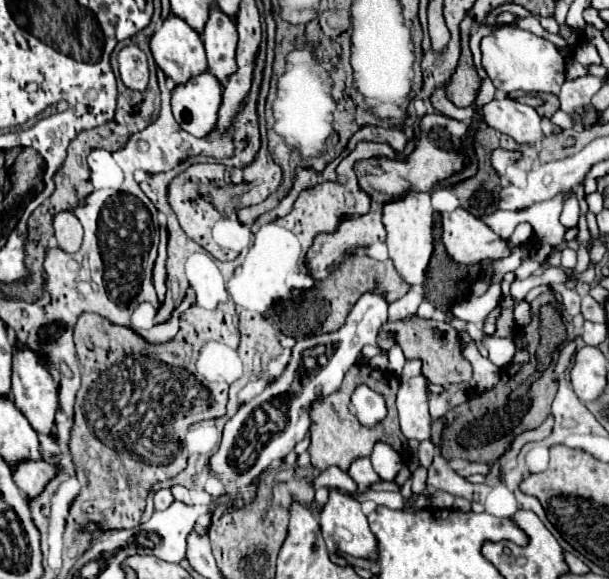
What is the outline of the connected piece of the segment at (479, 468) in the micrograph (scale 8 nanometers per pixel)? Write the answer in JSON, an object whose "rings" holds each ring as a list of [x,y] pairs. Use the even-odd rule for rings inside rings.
{"rings":[[[470,463],[464,469],[459,470],[458,473],[467,478],[474,474],[489,475],[489,471],[491,471],[491,465],[487,465],[487,463]]]}

